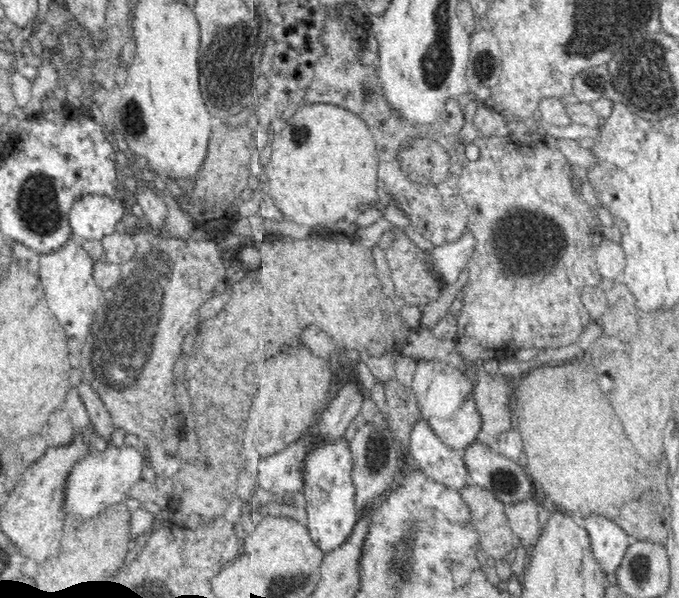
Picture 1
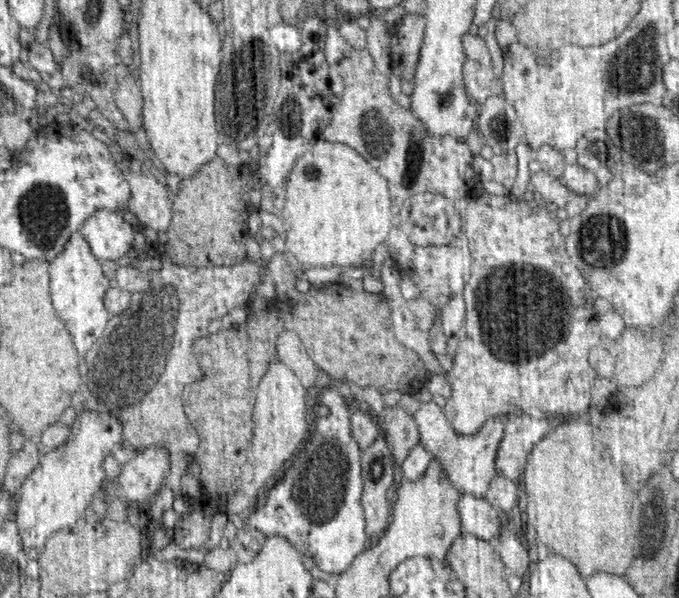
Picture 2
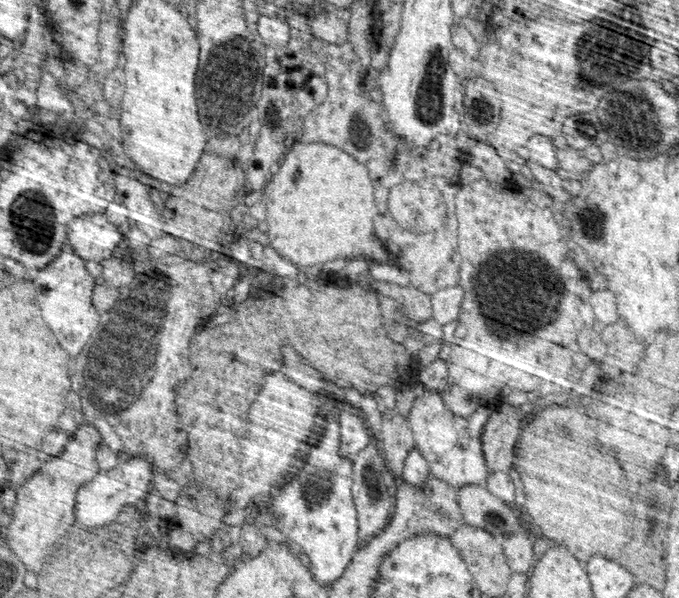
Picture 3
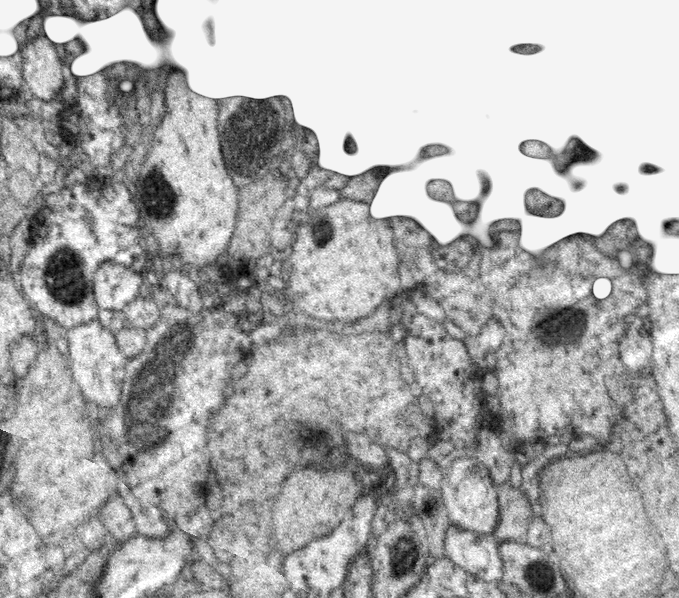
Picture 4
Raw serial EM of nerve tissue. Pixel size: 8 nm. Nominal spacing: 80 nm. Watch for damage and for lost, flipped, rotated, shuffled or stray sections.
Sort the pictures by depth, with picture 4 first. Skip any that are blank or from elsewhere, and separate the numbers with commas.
4, 1, 3, 2

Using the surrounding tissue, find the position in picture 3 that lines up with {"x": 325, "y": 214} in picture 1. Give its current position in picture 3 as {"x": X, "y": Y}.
{"x": 322, "y": 262}

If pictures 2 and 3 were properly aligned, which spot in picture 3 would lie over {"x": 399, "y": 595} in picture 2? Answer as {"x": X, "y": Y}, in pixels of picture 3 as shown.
{"x": 398, "y": 581}

